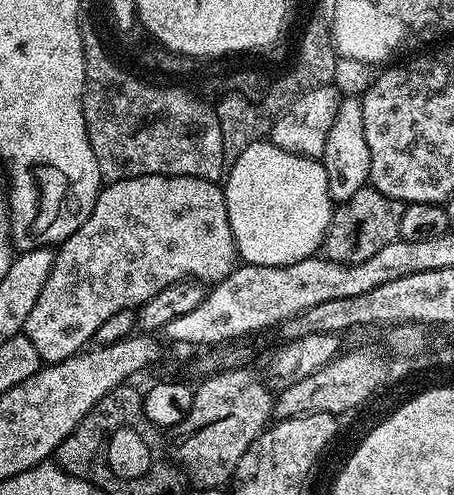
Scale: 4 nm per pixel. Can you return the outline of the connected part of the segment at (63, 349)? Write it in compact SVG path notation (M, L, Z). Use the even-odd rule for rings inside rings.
M147 175L146 177L130 177L117 183L108 183L101 190L100 196L96 198L96 204L90 217L86 217L84 224L59 246L50 277L46 277L46 285L42 285L42 293L38 293L38 302L34 304L34 309L30 309L30 317L26 317L26 325L22 333L32 342L34 349L38 349L38 357L41 361L45 364L57 363L85 350L95 340L98 329L102 329L102 324L109 317L114 317L114 313L127 307L140 308L146 301L150 301L150 297L154 297L154 293L162 293L166 285L174 285L180 279L191 277L215 285L226 278L231 271L235 271L237 266L236 242L234 233L230 229L224 189L220 183L211 183L202 177L182 177L181 175ZM124 247L128 247L128 263L124 263Z

